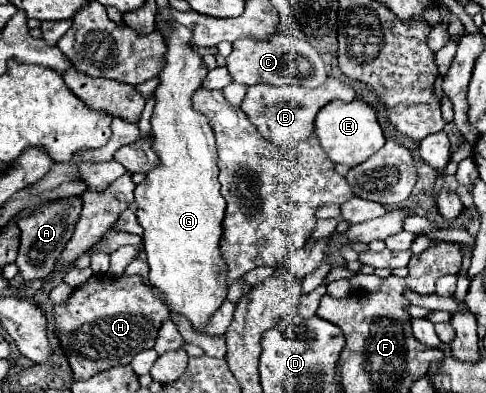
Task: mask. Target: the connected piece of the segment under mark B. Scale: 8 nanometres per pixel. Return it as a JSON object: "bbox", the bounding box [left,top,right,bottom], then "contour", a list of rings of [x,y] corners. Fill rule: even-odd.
{"bbox":[243,77,355,149],"contour":[[[327,77],[327,81],[315,89],[305,89],[305,87],[297,87],[297,85],[285,85],[285,87],[253,85],[247,89],[247,95],[243,99],[243,111],[257,125],[261,135],[265,135],[275,145],[291,149],[313,133],[313,121],[315,121],[317,111],[333,99],[353,101],[355,89],[349,87],[347,83],[339,81],[337,77]]]}

